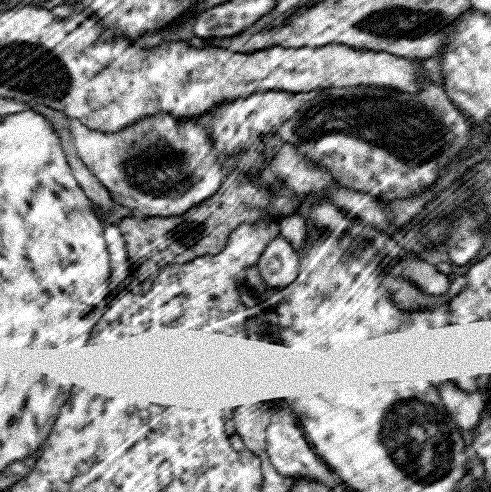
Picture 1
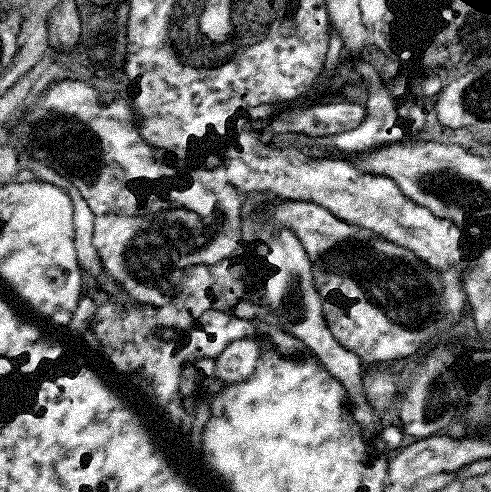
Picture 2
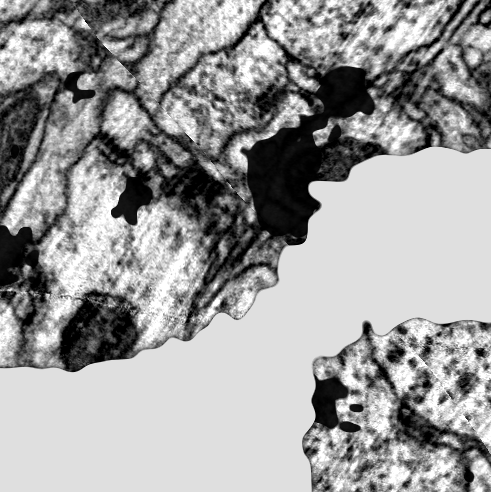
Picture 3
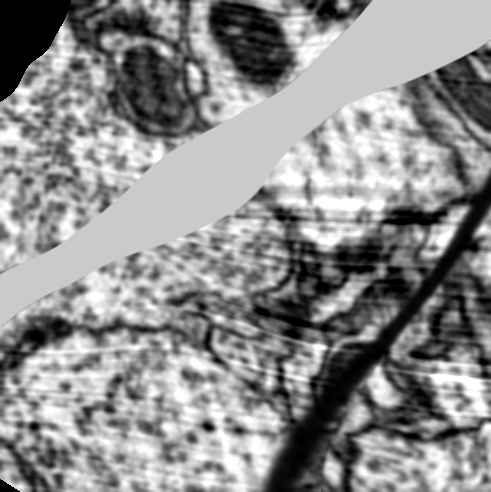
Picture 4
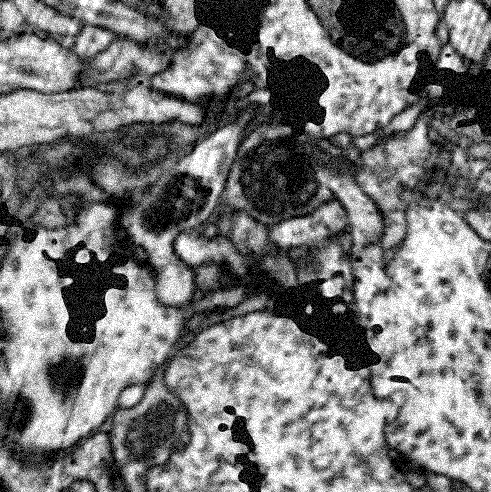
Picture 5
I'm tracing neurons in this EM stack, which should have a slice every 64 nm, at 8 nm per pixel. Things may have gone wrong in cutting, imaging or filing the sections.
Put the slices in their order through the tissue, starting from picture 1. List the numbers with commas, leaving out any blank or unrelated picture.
1, 2, 5, 4, 3

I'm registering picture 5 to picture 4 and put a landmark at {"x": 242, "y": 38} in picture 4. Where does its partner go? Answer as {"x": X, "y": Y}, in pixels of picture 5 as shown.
{"x": 67, "y": 386}

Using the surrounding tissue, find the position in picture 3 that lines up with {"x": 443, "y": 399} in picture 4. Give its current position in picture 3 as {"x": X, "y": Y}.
{"x": 268, "y": 75}

